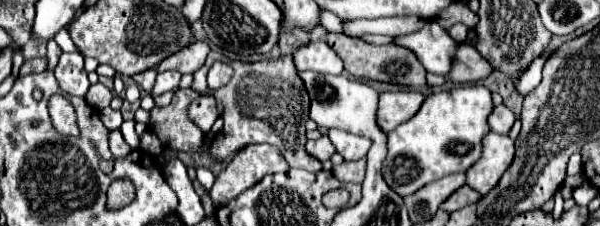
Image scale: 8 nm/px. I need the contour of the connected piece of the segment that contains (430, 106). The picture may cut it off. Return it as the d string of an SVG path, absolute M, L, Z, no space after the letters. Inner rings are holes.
M485 86L453 88L449 92L427 94L419 112L387 134L387 158L381 174L391 190L409 196L425 184L451 172L465 172L481 156L481 138L489 132L487 116L493 110L491 92ZM449 144L467 144L467 152L449 152Z

